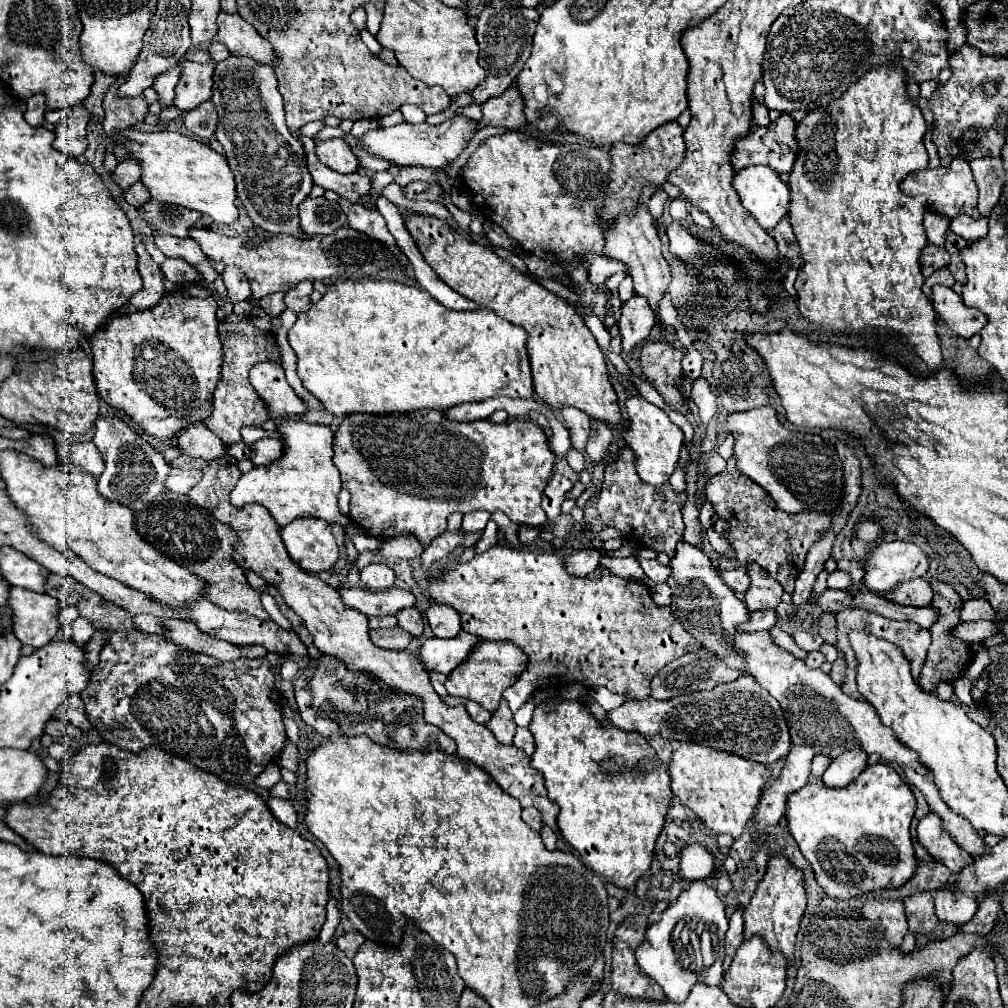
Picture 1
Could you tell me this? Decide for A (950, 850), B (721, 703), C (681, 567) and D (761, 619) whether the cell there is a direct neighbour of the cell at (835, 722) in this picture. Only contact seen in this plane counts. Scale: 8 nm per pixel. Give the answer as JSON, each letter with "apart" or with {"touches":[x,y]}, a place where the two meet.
{"A":{"touches":[951,834]},"B":{"touches":[778,704]},"C":{"touches":[739,651]},"D":{"touches":[754,631]}}

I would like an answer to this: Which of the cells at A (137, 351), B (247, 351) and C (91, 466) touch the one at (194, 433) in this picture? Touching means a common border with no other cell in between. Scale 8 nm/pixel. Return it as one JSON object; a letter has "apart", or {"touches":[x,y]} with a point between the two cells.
{"A":{"touches":[186,429]},"B":{"touches":[214,433]},"C":"apart"}

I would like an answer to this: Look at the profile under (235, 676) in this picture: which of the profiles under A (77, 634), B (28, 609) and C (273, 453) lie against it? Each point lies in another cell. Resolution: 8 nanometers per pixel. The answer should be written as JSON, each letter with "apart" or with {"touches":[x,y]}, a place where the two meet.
{"A":{"touches":[88,620]},"B":{"touches":[54,598]},"C":"apart"}

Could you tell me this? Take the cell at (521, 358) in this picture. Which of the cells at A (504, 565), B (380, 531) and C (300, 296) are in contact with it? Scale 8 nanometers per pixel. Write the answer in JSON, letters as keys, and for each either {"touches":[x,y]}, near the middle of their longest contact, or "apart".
{"A":"apart","B":{"touches":[394,412]},"C":{"touches":[307,310]}}

